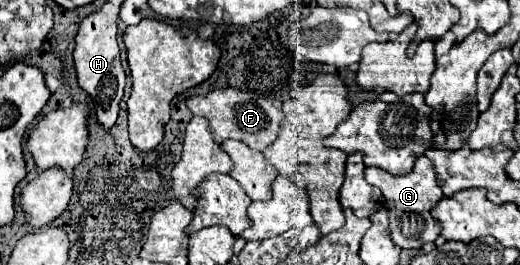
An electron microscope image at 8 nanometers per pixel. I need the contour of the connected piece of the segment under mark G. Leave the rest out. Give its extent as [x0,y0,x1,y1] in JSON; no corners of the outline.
[365,154,443,248]

